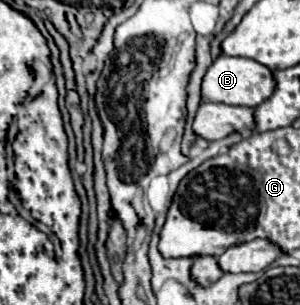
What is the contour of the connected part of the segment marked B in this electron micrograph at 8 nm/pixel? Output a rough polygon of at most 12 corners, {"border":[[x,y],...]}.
{"border":[[219,56],[201,80],[201,102],[255,108],[273,74],[249,58]]}

